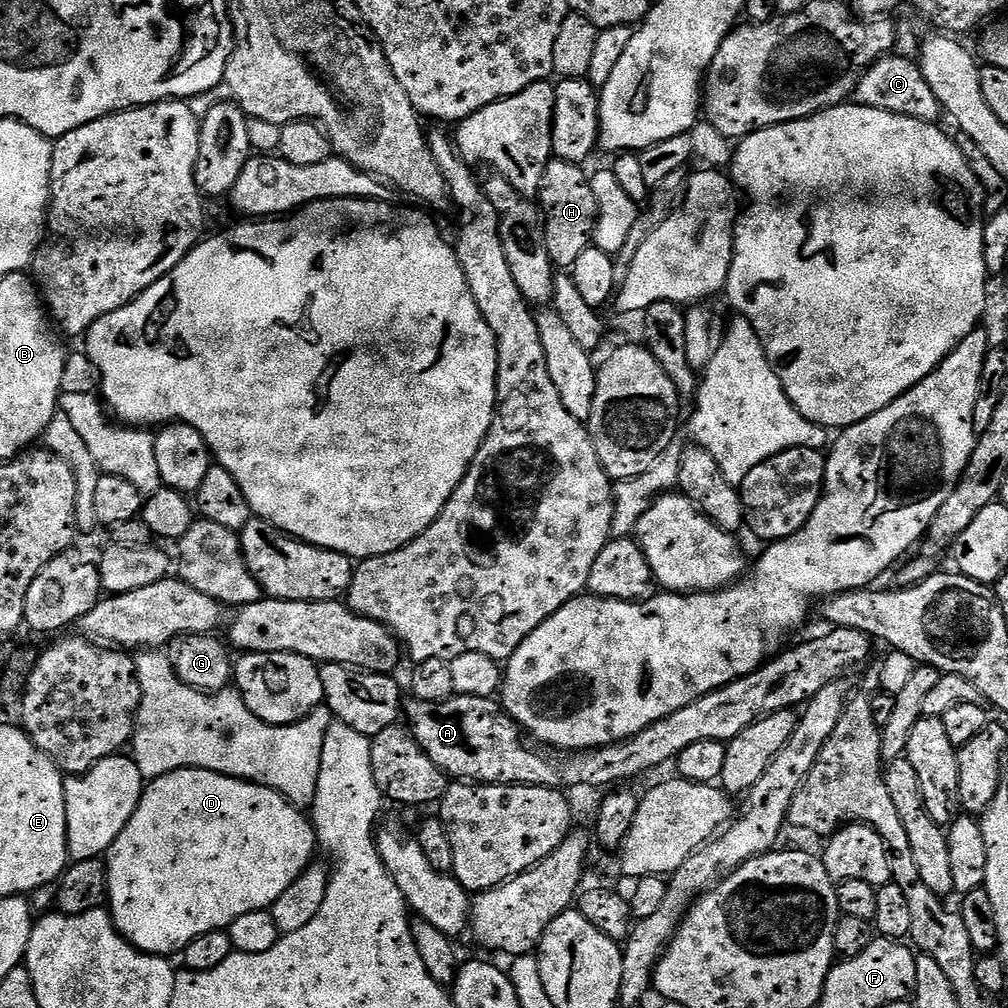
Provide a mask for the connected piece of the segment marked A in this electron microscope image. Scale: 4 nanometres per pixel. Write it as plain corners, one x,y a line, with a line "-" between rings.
833,627
825,636
816,636
781,656
773,655
771,659
760,665
758,670
730,682
726,686
716,688
710,694
698,698
698,702
690,702
690,706
682,706
682,710
674,710
666,718
654,722
654,726
646,726
638,734
616,744
609,744
606,748
589,750
579,754
561,755
561,760
555,760
547,751
533,746
526,739
525,733
515,724
503,707
495,699
487,696
462,696
453,694
449,700
435,704
425,700
409,699
403,705
402,716
415,740
422,746
422,750
449,778
460,782
474,784
525,784
539,788
558,788
569,790
579,784
588,788
607,789
609,786
619,785
621,782
632,782
635,776
648,772
651,768
660,768
664,763
675,761
676,757
686,750
686,746
694,746
694,742
718,742
724,744
732,740
746,726
758,722
763,716
781,712
787,708
796,710
805,702
814,698
822,686
830,686
830,682
841,679
851,668
864,664
872,652
874,640
862,630

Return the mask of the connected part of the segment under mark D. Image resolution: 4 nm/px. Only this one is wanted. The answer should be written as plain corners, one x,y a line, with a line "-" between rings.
179,768
165,776
159,776
143,789
140,804
133,816
126,822
125,828
117,836
117,840
108,848
106,853
106,871
108,873
107,907
112,914
112,925
128,943
133,944
140,952
149,956
171,957
171,952
183,953
184,947
194,938
202,934
210,934
227,930
242,914
250,914
254,910
268,910
278,898
285,893
308,866
313,863
312,855
318,852
316,831
312,828
311,819
283,792
275,792
265,784
251,784
248,780
239,780
233,776
223,776
201,768

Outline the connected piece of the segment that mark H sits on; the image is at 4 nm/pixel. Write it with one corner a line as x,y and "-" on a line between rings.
553,158
548,161
546,170
542,174
542,186
540,187
540,194
538,197
538,207
542,213
542,219
544,221
544,245
546,246
546,250
550,254
553,265
555,265
555,267
560,270
571,269
572,264
574,262
578,262
578,254
582,254
582,250
586,250
593,243
594,240
594,233
596,230
596,203
594,202
592,181
590,179
589,173
587,171
584,173
584,170
585,169
579,164
571,164
570,162
566,162
565,160
558,160

